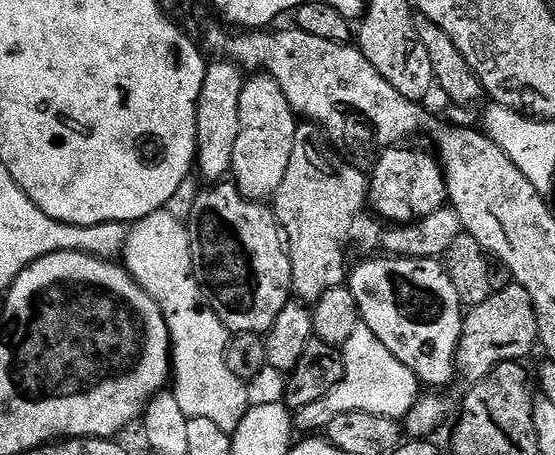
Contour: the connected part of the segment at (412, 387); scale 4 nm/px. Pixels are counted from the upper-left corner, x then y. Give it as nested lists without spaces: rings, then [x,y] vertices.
[[[360,323],[344,346],[340,383],[328,395],[324,395],[324,399],[308,403],[308,407],[297,410],[294,413],[294,428],[299,434],[314,435],[325,430],[338,413],[348,411],[364,411],[368,415],[397,418],[398,401],[413,403],[419,396],[418,377],[408,371],[408,367],[404,367],[404,363],[400,363],[400,359],[396,359],[392,351],[388,351],[388,347],[380,343],[380,339],[376,339],[376,335],[372,335],[369,327]]]

